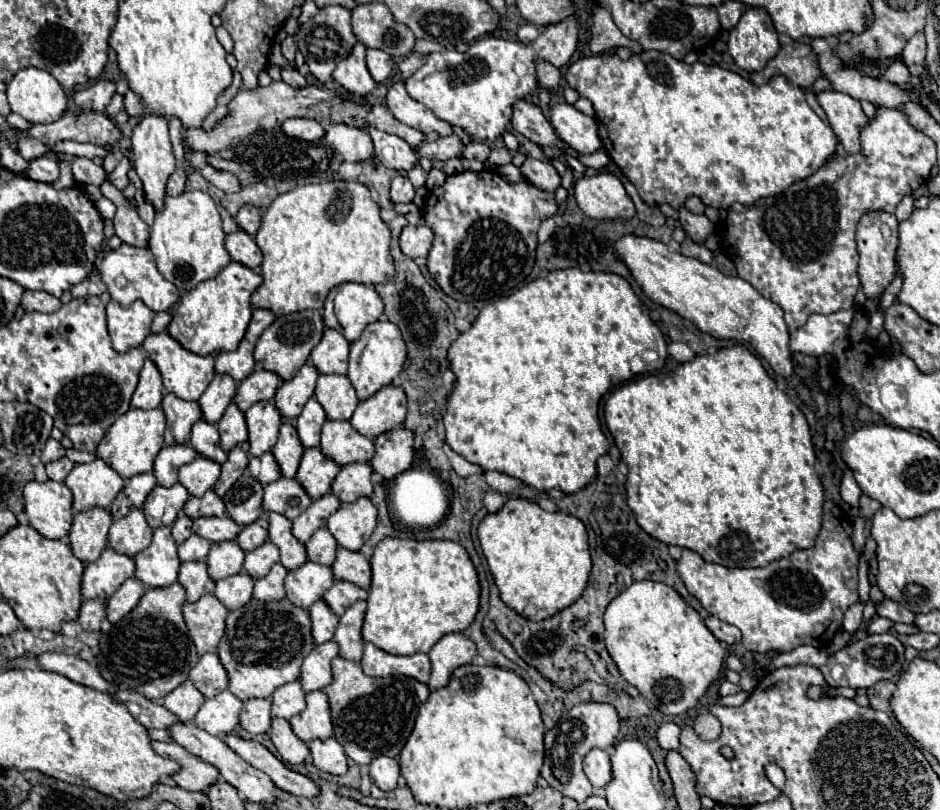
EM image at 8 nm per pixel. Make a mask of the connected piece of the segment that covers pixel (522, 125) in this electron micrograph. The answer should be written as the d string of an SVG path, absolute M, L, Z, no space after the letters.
M517 101L515 109L513 109L511 123L513 123L513 129L517 133L525 135L529 141L533 141L533 143L537 143L541 147L557 147L563 153L579 159L579 153L557 137L555 129L551 127L551 123L545 119L543 111L535 103Z

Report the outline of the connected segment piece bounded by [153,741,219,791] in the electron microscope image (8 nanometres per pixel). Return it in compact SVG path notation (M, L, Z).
M153 741L153 749L161 757L169 757L181 765L181 771L175 773L173 779L187 791L205 791L211 785L215 785L215 781L219 781L219 769L207 765L207 761L199 761L199 757L187 753L187 749L183 749L177 743Z

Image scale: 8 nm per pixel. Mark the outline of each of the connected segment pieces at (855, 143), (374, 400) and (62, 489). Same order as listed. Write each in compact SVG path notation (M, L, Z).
M823 91L817 95L817 99L827 113L829 125L837 133L843 149L847 153L859 153L859 133L869 121L859 101L839 91Z
M387 385L373 397L361 401L351 417L351 425L365 437L377 435L403 425L407 415L407 397L399 385Z
M31 481L23 489L29 525L47 539L67 537L73 521L73 495L65 483Z

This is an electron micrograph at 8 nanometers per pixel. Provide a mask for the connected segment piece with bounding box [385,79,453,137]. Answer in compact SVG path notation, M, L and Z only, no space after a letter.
M405 79L399 81L399 83L395 83L395 85L387 91L385 103L387 103L389 111L391 111L401 123L411 125L411 127L417 127L417 129L421 129L423 133L437 131L437 133L441 133L443 137L453 133L451 125L447 125L445 121L441 121L439 117L435 117L435 113L431 113L431 109L427 109L423 103L413 101L413 99L407 95L407 91L405 91Z

